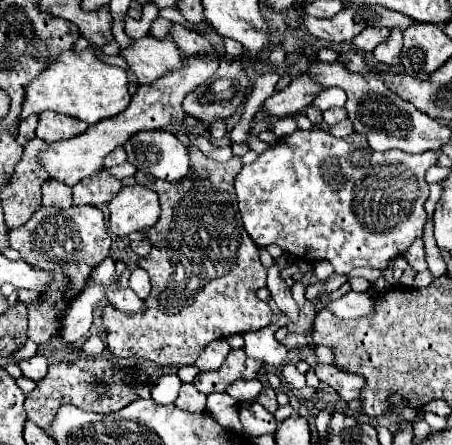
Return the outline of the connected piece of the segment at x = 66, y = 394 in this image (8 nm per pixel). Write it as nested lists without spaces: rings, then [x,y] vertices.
[[[87,357],[87,359],[77,359],[73,363],[55,363],[49,365],[49,373],[37,387],[27,393],[25,399],[25,413],[27,419],[33,421],[35,425],[47,429],[49,423],[53,421],[53,415],[59,405],[63,403],[73,403],[83,411],[95,411],[95,413],[113,413],[129,403],[137,401],[139,395],[135,393],[133,387],[125,383],[125,373],[119,369],[115,371],[115,363],[105,359],[105,357]]]

